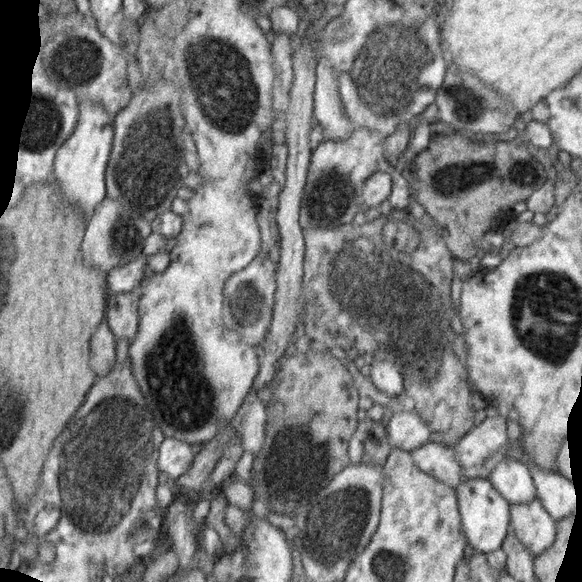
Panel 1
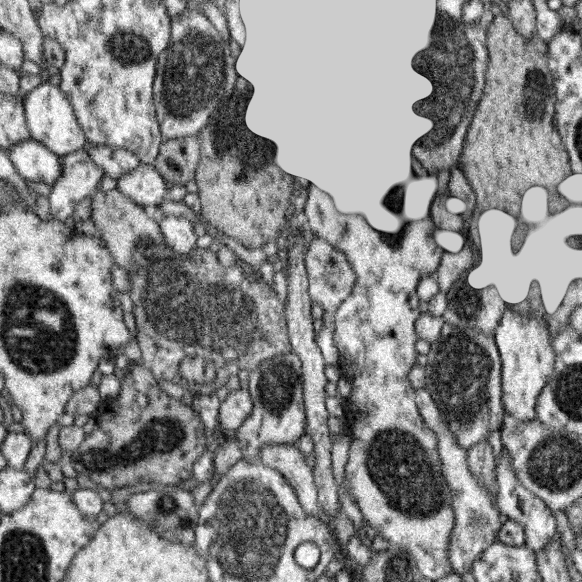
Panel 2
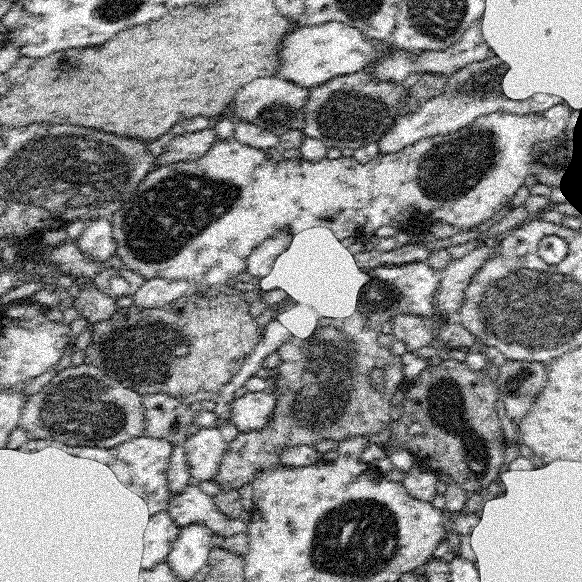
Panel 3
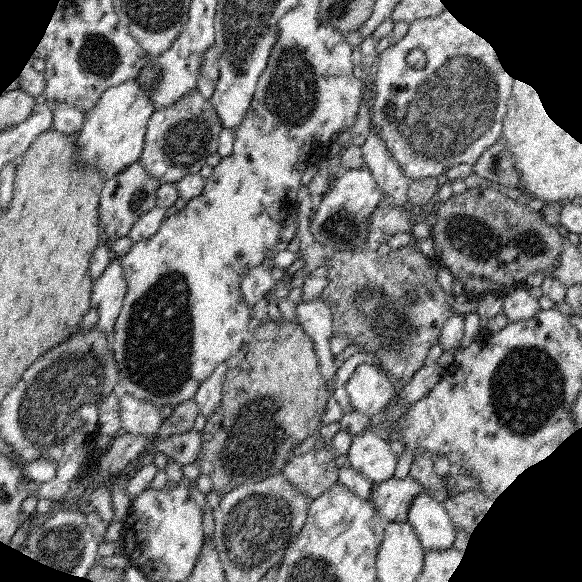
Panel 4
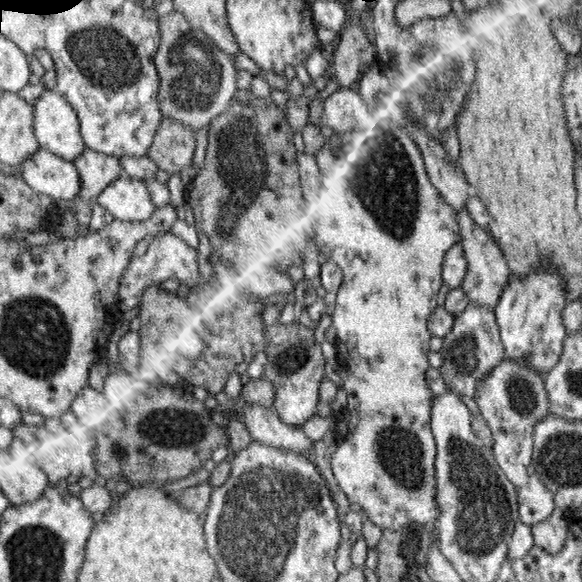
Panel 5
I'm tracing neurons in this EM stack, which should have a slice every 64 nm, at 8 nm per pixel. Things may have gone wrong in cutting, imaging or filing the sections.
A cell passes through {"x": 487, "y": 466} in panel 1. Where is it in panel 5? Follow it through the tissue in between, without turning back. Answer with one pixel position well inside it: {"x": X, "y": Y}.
{"x": 98, "y": 170}

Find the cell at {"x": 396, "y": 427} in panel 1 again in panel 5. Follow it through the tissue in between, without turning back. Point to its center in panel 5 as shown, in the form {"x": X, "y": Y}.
{"x": 127, "y": 199}

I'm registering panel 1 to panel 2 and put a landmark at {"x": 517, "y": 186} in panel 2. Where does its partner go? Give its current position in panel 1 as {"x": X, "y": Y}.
{"x": 46, "y": 339}

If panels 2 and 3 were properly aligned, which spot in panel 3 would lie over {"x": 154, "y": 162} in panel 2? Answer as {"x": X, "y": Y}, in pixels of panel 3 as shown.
{"x": 176, "y": 440}

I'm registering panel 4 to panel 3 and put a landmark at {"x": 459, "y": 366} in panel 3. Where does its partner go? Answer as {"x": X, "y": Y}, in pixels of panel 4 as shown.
{"x": 453, "y": 203}

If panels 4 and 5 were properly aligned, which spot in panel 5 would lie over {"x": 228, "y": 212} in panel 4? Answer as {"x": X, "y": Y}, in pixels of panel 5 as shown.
{"x": 391, "y": 321}

